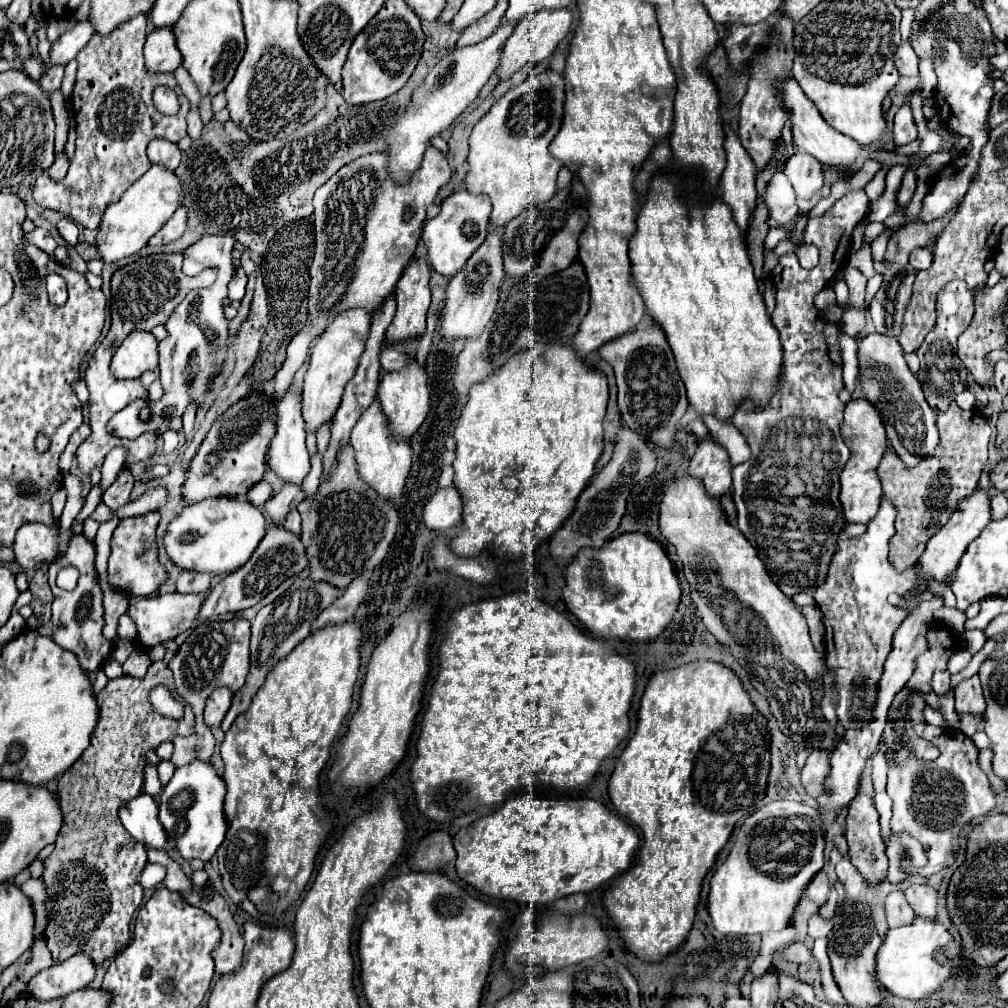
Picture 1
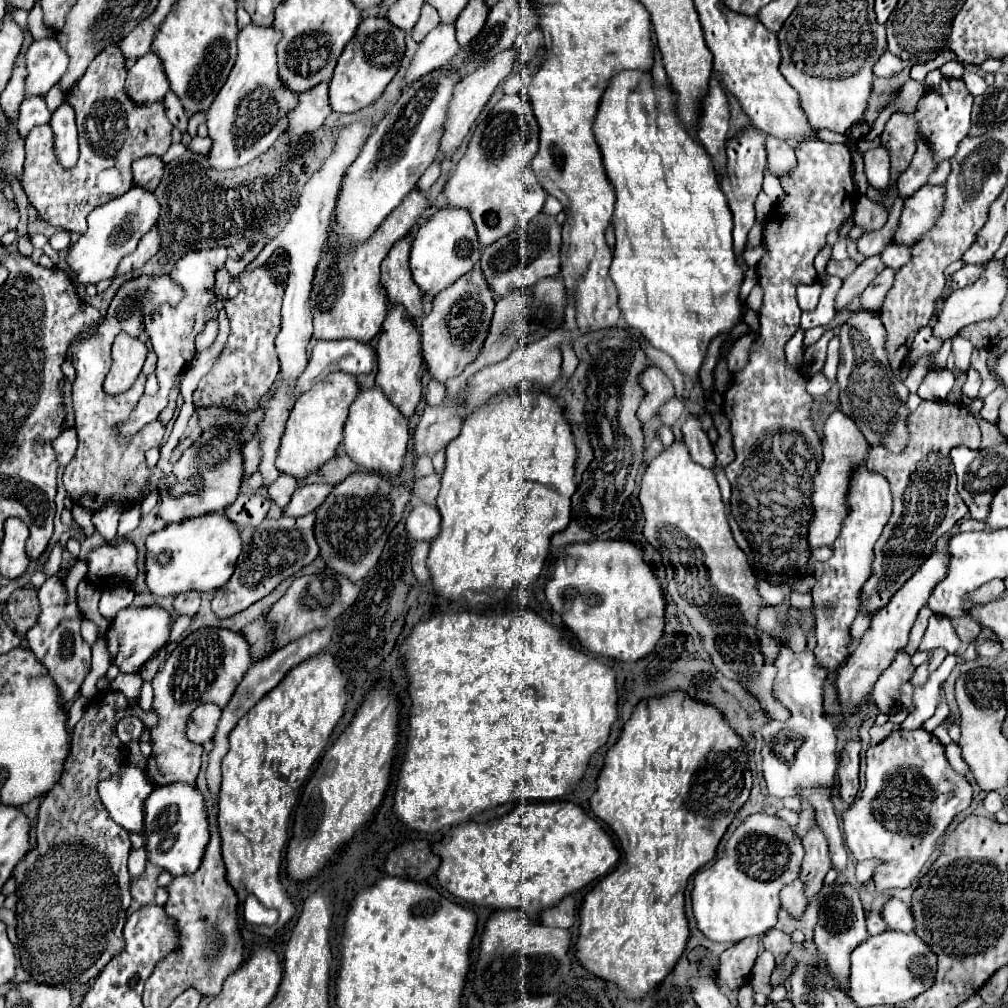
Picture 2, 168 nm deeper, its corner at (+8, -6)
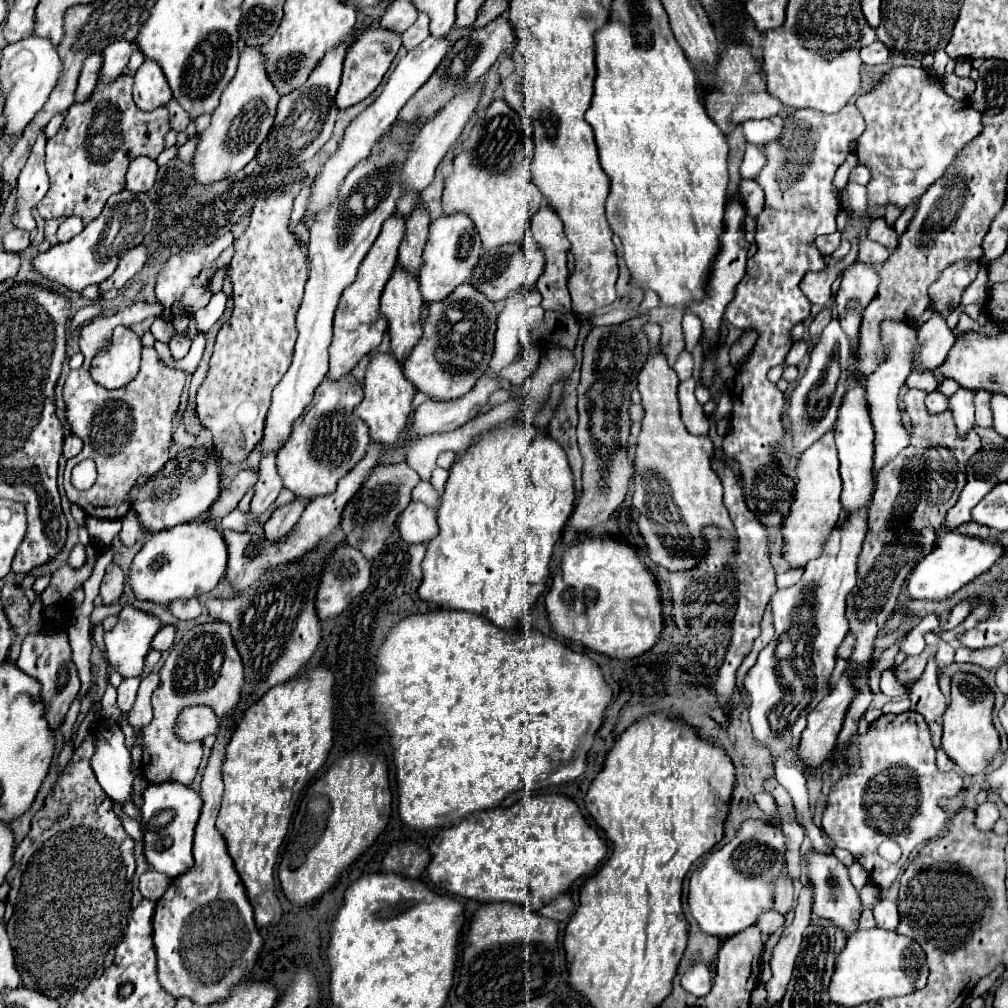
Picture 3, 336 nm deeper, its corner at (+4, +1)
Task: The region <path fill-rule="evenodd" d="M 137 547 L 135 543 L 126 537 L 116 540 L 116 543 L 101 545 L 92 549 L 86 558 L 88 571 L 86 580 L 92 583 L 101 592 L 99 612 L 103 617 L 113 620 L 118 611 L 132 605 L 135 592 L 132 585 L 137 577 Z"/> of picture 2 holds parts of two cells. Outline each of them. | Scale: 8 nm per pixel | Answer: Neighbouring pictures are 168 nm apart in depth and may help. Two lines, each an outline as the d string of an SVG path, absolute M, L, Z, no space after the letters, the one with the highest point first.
M126 537L92 549L86 558L86 580L101 593L120 585L132 586L138 574L137 556L135 543Z
M120 585L111 588L110 591L101 593L99 603L99 612L103 617L113 620L118 614L118 611L125 609L132 605L135 596L134 586Z

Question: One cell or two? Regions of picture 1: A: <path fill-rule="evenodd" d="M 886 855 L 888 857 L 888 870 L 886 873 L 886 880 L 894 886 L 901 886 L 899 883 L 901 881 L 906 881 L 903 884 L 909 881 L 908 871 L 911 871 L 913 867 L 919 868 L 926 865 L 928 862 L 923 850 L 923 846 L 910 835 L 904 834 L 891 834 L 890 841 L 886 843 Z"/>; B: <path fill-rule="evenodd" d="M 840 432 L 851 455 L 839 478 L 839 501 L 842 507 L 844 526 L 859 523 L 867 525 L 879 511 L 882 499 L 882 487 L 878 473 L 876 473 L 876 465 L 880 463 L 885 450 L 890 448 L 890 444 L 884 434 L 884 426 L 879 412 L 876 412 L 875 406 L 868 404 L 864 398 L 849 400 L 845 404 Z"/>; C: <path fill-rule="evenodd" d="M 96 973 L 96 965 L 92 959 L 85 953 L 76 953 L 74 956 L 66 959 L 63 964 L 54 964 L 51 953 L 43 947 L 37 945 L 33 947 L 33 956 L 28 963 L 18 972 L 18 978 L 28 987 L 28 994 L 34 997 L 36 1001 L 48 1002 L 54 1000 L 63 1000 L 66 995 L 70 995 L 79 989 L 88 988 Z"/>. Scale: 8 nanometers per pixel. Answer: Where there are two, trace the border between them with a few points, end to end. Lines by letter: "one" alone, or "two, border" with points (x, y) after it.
A: one
B: one
C: two, border (54, 964), (40, 970), (26, 984)

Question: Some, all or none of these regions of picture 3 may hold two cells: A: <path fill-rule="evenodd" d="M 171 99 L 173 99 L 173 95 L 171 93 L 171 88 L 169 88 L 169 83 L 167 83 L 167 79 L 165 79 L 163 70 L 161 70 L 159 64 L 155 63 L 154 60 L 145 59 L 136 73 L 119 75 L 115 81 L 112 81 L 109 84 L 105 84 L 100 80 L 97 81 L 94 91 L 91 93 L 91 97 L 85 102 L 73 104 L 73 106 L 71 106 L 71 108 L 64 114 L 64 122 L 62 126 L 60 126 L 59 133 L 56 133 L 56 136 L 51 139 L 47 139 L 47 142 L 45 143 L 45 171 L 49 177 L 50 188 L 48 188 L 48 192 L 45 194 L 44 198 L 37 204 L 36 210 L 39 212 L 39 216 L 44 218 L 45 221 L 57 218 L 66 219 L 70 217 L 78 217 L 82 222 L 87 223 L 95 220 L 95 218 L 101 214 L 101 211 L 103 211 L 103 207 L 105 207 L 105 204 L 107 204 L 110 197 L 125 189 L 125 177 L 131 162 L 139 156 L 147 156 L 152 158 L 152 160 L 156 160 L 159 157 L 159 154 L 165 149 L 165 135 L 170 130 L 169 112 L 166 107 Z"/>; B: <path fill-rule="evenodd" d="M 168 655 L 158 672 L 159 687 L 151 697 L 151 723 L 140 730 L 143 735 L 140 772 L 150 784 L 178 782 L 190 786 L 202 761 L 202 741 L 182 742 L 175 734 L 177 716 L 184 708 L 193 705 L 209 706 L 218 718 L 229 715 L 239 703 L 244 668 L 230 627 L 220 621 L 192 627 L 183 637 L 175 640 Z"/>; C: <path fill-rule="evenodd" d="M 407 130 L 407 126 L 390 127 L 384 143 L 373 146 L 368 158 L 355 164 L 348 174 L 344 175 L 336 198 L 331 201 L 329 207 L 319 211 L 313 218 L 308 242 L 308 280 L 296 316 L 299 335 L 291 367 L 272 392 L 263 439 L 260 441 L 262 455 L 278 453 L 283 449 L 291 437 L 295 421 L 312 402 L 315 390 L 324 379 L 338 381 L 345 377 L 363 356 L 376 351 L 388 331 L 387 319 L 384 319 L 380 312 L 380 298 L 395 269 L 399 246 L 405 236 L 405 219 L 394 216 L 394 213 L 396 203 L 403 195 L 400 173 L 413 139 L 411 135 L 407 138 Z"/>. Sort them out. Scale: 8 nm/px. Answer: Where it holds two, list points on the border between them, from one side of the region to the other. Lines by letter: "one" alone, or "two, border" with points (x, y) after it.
A: two, border (133, 74), (131, 95), (134, 103), (140, 109), (150, 111), (160, 105), (166, 106)
B: one
C: two, border (393, 215), (380, 227), (357, 268), (355, 279), (338, 299), (327, 349), (326, 378)

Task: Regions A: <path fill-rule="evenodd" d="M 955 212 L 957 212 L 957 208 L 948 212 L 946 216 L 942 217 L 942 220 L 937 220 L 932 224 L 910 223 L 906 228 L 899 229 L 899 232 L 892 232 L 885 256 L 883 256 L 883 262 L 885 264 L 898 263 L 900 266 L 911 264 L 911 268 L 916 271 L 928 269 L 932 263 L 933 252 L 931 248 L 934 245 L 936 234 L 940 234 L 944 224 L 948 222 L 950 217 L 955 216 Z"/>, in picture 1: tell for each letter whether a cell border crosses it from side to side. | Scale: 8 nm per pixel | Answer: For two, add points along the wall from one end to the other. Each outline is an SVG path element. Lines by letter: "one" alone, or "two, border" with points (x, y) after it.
A: two, border (930, 249), (927, 246), (915, 248), (907, 257), (908, 263)

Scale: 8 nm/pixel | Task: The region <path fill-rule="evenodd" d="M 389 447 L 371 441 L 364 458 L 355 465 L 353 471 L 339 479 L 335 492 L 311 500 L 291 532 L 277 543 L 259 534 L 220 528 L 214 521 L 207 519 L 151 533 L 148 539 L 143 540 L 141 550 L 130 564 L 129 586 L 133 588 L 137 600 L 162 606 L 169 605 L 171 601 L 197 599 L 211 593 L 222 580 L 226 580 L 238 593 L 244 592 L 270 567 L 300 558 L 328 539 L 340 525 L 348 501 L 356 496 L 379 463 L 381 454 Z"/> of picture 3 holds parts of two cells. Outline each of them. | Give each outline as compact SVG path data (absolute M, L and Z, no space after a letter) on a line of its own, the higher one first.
M371 441L364 458L355 465L353 471L339 479L335 492L311 500L305 507L305 511L301 513L301 517L291 532L287 533L277 543L270 542L266 536L249 534L247 531L240 532L224 529L218 526L218 532L223 535L228 550L227 571L224 580L227 581L232 589L242 593L258 581L261 575L270 569L270 567L277 567L288 560L300 558L305 552L316 548L319 543L328 539L334 529L340 525L340 519L345 507L347 507L348 501L352 500L352 496L356 496L358 490L364 485L364 481L368 479L368 476L373 473L374 468L379 463L381 454L386 449L389 449L389 447L390 445Z
M204 519L151 533L132 561L129 586L137 600L166 606L171 601L197 599L211 593L224 580L228 550L217 524Z

